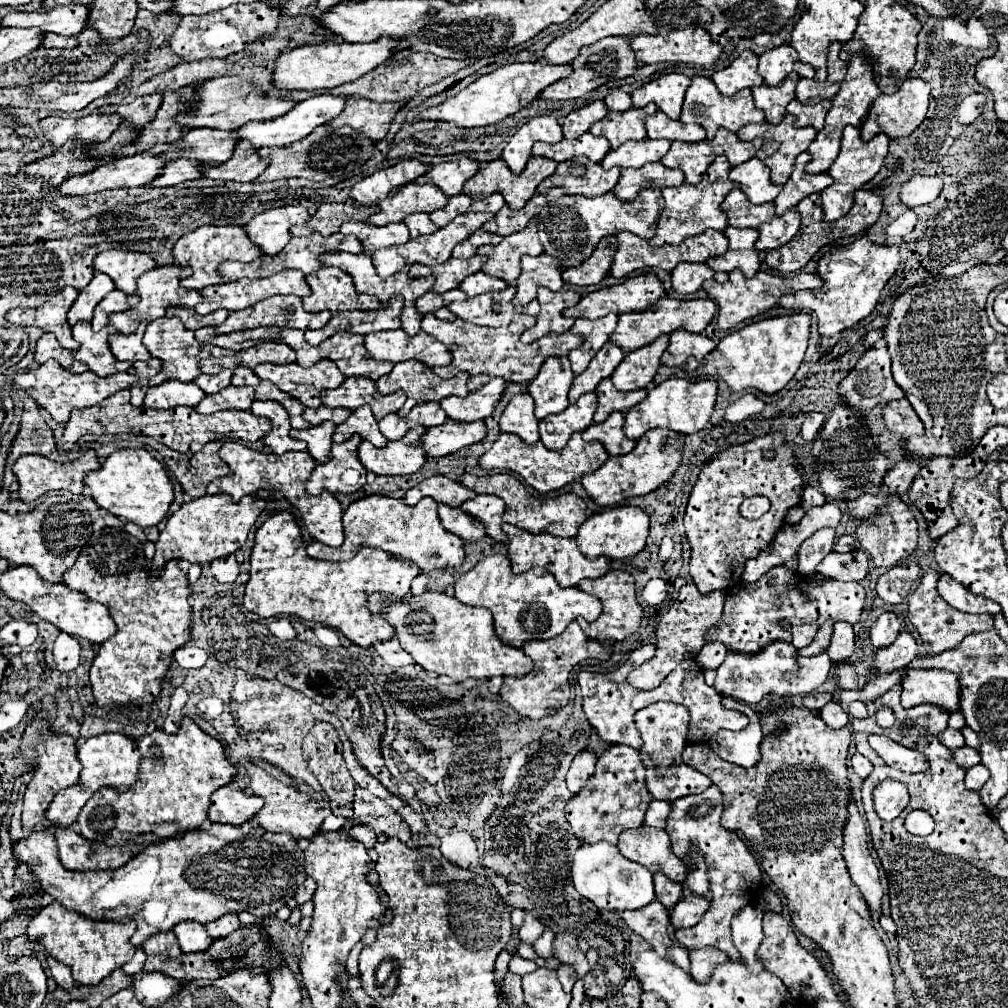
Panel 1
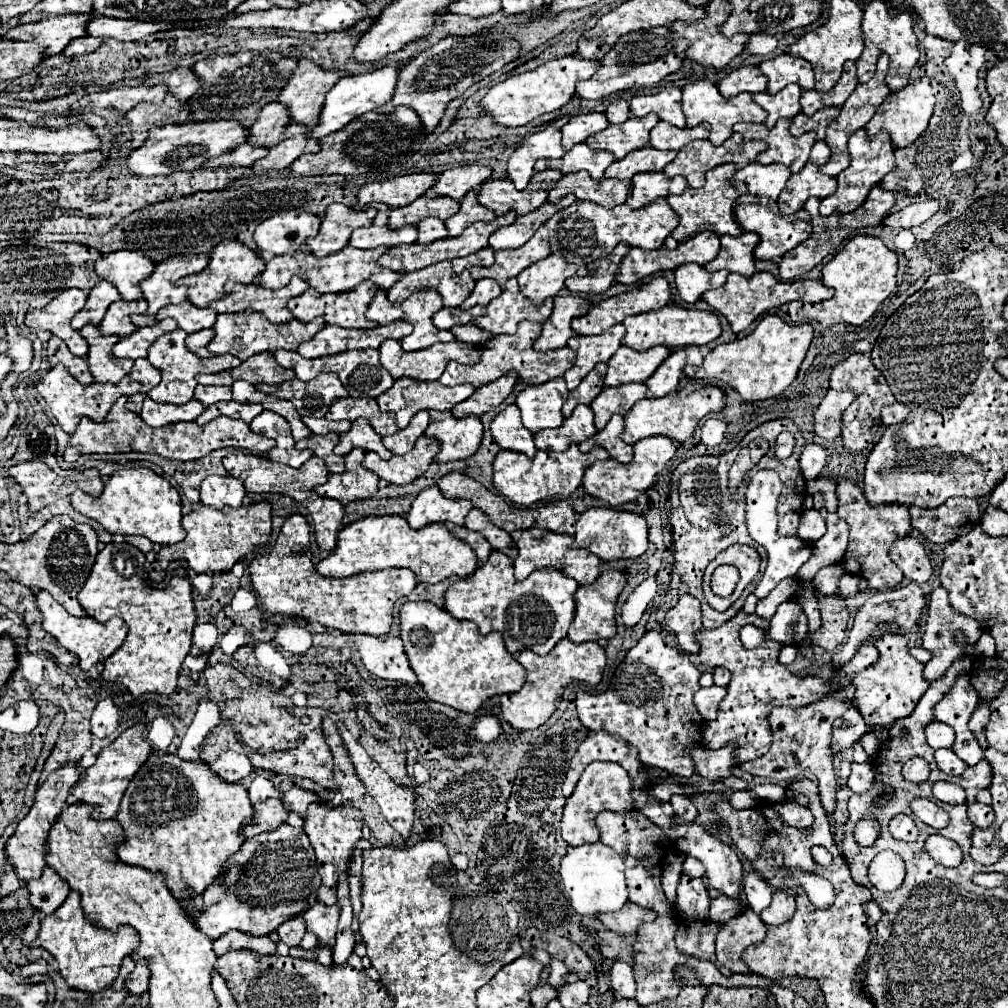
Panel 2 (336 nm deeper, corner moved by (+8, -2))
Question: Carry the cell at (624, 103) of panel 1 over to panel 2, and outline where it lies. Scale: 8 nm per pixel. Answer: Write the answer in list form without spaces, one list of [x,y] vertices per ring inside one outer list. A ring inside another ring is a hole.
[[[616,99],[616,101],[612,101],[612,103],[606,107],[606,117],[608,117],[610,123],[616,123],[616,125],[628,121],[628,119],[630,119],[628,101],[624,101],[624,99]]]

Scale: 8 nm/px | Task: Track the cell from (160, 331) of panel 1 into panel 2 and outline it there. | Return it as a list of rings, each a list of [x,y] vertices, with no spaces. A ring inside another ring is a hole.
[[[176,329],[174,333],[166,333],[162,335],[148,351],[148,361],[160,369],[162,373],[162,381],[158,383],[158,387],[154,387],[148,397],[158,401],[158,403],[174,403],[174,405],[184,405],[192,399],[194,389],[196,389],[196,375],[198,373],[218,373],[224,369],[232,369],[238,367],[242,361],[232,357],[232,355],[222,355],[222,357],[210,357],[210,359],[200,359],[194,353],[190,353],[184,345],[186,333],[182,333],[182,329]]]

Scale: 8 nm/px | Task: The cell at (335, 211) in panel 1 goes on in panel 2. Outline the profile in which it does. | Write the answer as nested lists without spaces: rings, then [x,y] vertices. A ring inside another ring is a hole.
[[[332,203],[326,209],[320,231],[316,237],[306,241],[316,257],[326,257],[342,251],[348,245],[350,235],[358,227],[370,227],[376,217],[376,209],[352,209],[342,203]]]

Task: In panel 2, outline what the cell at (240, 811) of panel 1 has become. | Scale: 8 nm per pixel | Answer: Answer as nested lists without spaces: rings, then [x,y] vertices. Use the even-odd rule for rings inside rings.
[[[266,799],[254,803],[254,817],[252,823],[244,827],[244,837],[256,837],[264,831],[274,831],[278,825],[286,823],[288,811],[282,805],[282,799]]]

